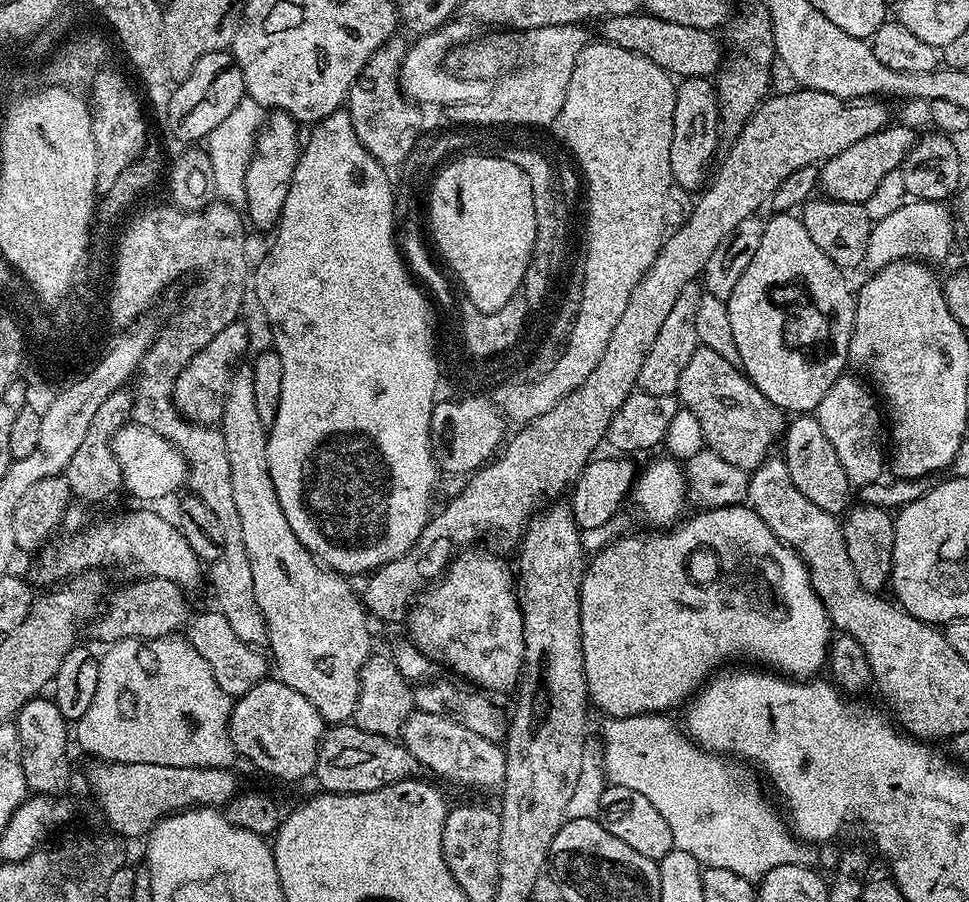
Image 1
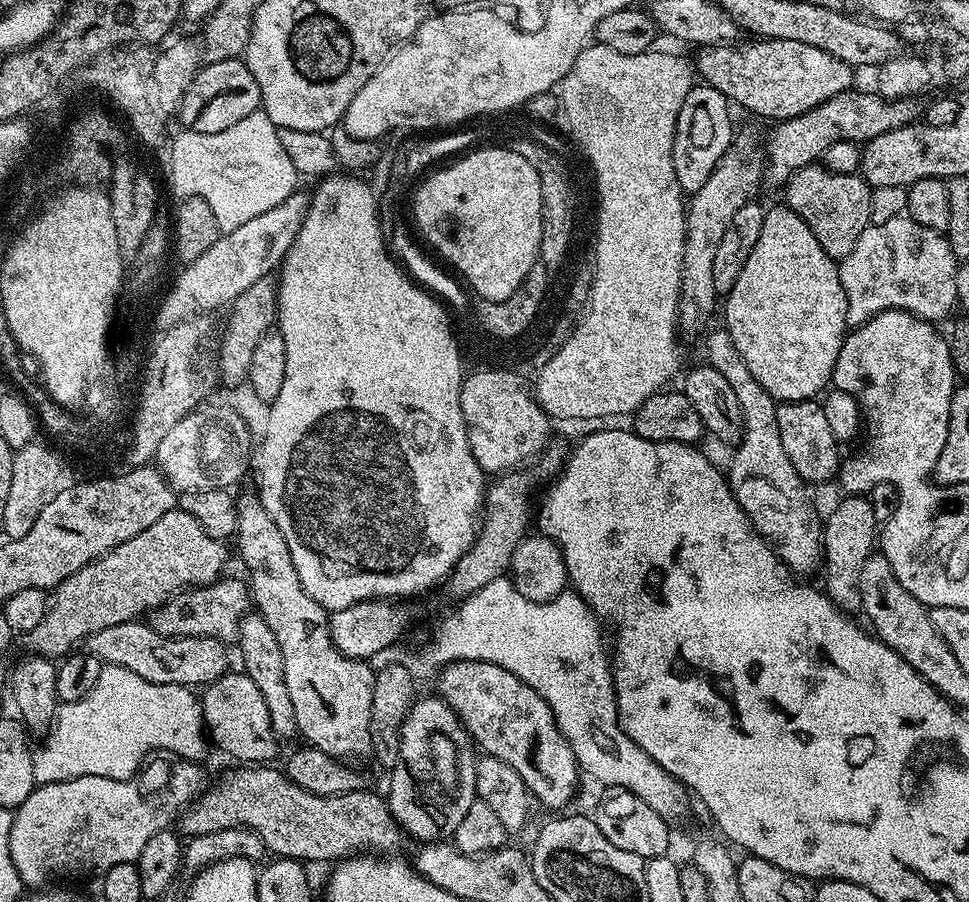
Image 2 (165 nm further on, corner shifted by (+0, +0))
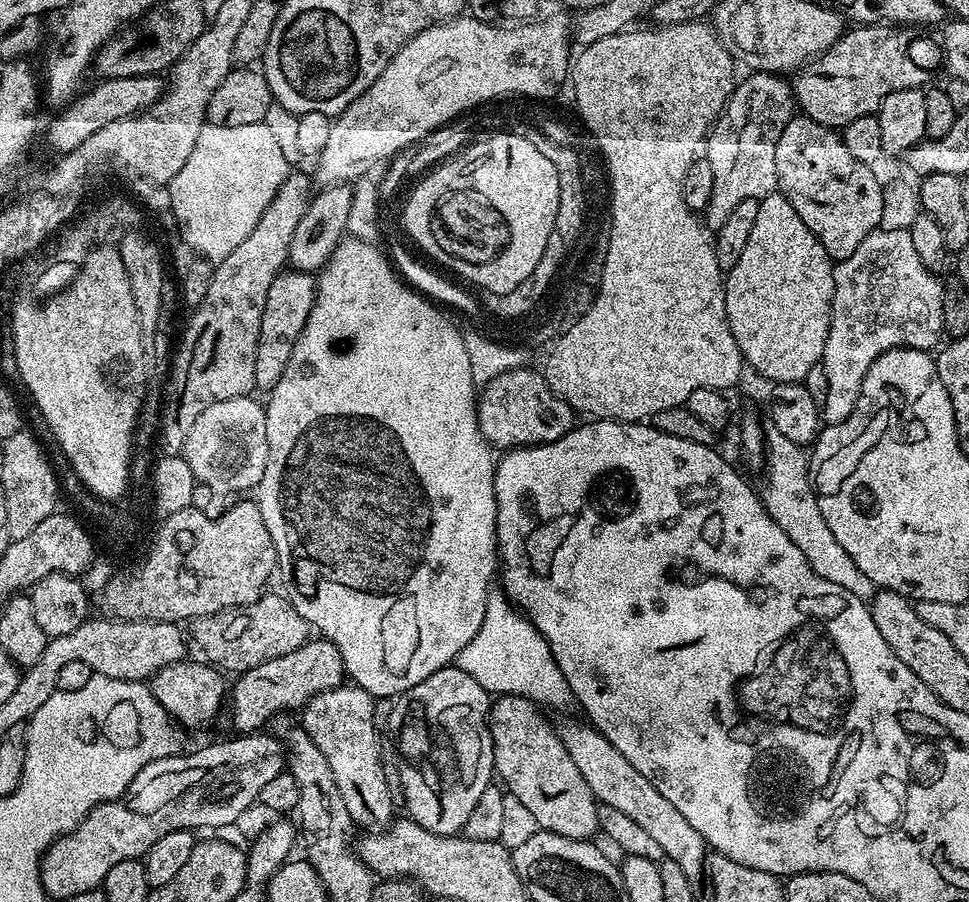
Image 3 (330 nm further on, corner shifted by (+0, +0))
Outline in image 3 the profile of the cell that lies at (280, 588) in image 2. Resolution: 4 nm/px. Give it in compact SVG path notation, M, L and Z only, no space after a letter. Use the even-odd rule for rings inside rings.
M341 686L334 690L319 692L310 698L302 709L302 727L308 731L308 737L322 750L326 762L330 762L330 770L334 773L334 782L338 782L338 790L342 790L342 802L346 802L346 810L350 810L353 825L364 830L379 830L388 827L394 819L394 805L390 798L390 786L386 786L386 774L382 774L380 761L381 741L376 741L376 700L366 690L355 686Z

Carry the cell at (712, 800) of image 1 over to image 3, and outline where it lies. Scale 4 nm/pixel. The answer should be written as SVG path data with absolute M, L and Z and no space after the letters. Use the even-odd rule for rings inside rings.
M489 591L486 614L482 614L482 626L478 634L462 646L454 661L478 686L490 694L526 696L541 705L564 708L573 703L574 697L550 646L543 634L533 626L528 617L510 603L503 591Z

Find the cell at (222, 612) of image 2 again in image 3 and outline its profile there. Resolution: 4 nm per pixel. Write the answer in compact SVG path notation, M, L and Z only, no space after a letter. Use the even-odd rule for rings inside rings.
M265 594L259 596L253 604L247 604L241 608L224 608L220 612L215 612L209 616L199 616L198 619L191 621L190 628L192 628L192 636L190 632L190 640L200 647L199 655L203 657L207 663L223 670L225 673L232 672L231 674L239 674L250 670L254 666L262 666L262 662L266 662L270 658L282 658L282 654L290 654L294 650L298 650L298 646L302 646L310 638L310 625L298 614L298 610L294 610L294 606L289 602L287 595L280 594L280 596L271 596L271 594Z

